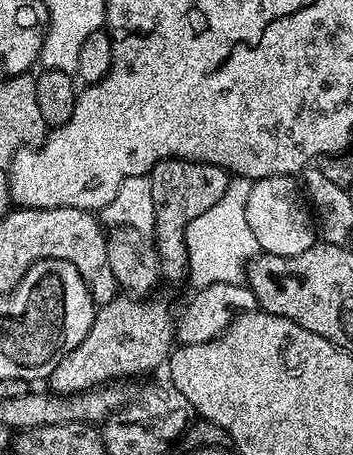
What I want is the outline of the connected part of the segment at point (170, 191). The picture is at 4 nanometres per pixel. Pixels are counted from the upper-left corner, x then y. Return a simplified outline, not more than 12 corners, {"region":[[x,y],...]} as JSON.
{"region":[[171,157],[150,170],[154,242],[168,277],[188,269],[186,229],[231,174]]}

